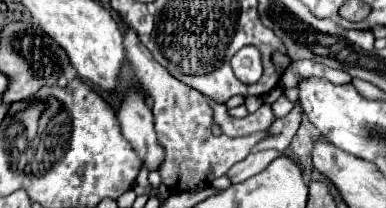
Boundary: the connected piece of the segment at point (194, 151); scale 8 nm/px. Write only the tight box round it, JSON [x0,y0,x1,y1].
[124,24,268,192]

